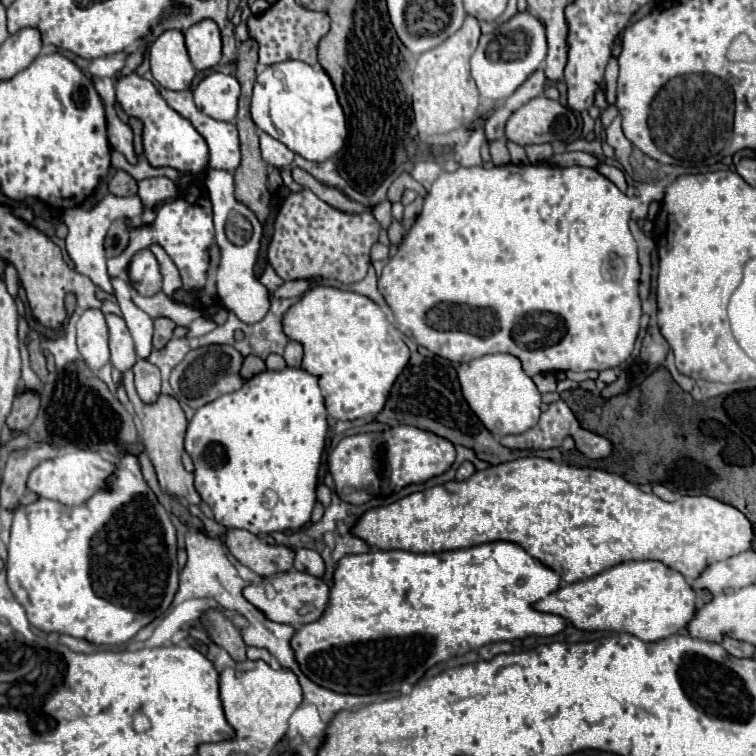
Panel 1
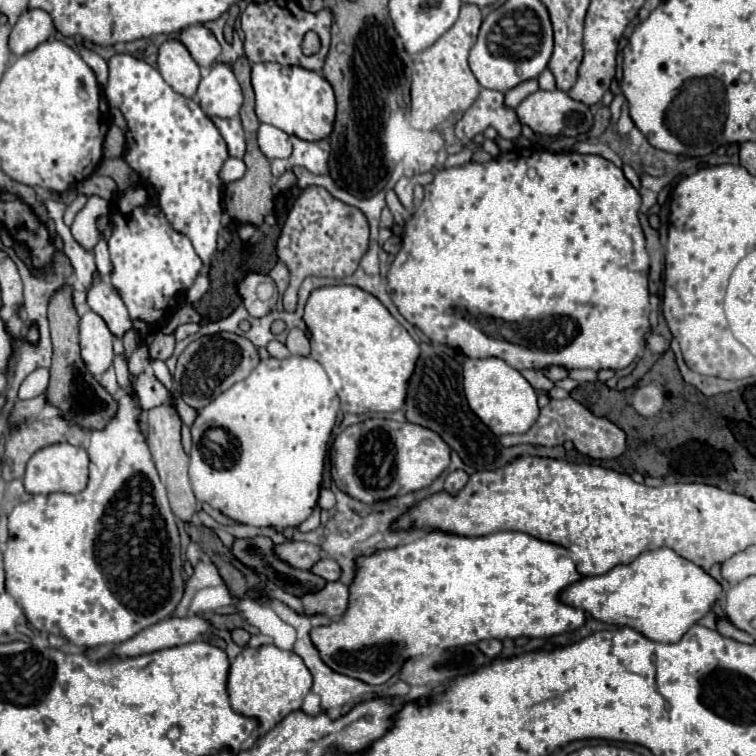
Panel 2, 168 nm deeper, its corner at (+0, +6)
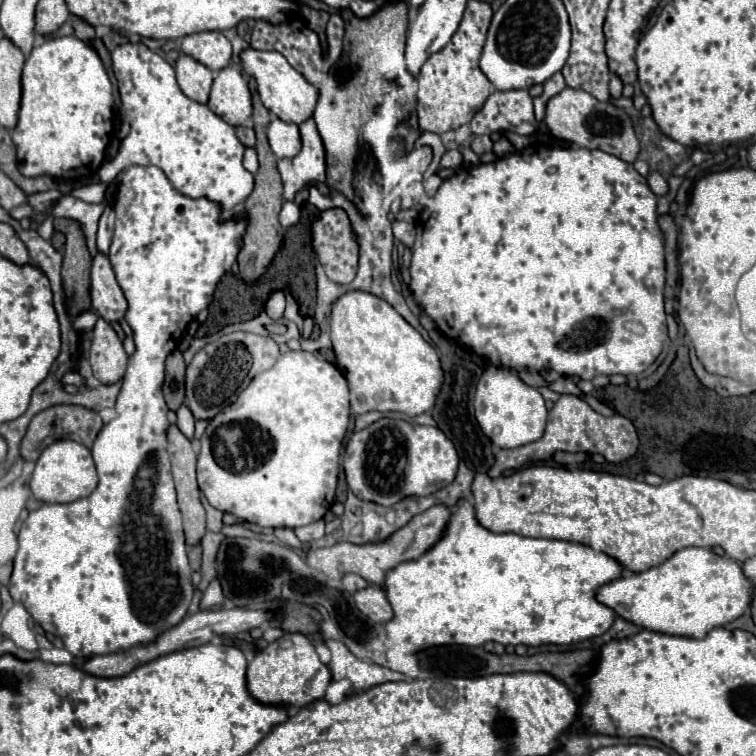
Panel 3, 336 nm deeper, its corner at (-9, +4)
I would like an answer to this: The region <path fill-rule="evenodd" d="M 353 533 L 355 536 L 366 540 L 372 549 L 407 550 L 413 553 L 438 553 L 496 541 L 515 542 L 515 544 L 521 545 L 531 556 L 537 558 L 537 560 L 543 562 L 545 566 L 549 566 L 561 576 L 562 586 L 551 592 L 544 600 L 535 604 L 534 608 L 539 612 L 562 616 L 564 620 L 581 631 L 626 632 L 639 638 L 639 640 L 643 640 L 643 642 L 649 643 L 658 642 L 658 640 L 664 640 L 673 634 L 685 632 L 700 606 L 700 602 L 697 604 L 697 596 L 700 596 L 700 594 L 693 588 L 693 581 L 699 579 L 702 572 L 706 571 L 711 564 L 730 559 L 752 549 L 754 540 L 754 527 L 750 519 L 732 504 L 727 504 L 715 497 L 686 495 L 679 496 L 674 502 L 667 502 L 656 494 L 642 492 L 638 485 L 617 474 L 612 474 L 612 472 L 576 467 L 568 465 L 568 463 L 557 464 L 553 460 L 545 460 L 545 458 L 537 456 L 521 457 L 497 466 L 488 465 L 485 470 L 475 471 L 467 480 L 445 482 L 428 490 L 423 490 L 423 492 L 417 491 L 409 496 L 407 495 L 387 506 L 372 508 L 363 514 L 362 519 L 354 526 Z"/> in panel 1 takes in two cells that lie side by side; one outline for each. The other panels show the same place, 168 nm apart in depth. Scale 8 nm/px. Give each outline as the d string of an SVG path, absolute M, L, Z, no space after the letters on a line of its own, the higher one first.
M537 456L521 457L512 462L505 462L497 466L488 465L488 468L475 471L467 480L461 482L449 481L444 484L433 486L423 492L415 492L409 496L405 496L400 500L381 506L380 508L372 508L363 514L362 519L354 526L353 533L357 537L362 537L363 540L370 544L372 549L379 550L407 550L413 553L438 553L447 550L457 550L460 548L469 548L478 544L486 544L488 542L504 541L515 542L531 554L537 560L543 562L545 566L555 570L563 584L571 584L592 578L600 572L621 564L622 562L640 561L640 560L658 560L669 568L682 572L686 576L686 580L693 583L695 579L699 579L703 571L706 571L713 563L718 563L723 560L738 556L742 552L752 549L754 540L754 527L750 519L732 506L712 496L679 496L674 502L667 502L659 498L656 494L642 492L635 483L629 482L627 479L612 474L612 472L602 471L601 469L590 469L587 467L576 467L573 465L557 464L553 460L545 460Z
M640 560L622 562L587 580L562 584L544 600L537 602L534 608L539 612L562 616L564 620L581 631L626 632L643 642L653 643L687 630L688 624L700 606L700 602L697 604L697 596L700 596L699 592L695 591L692 583L686 580L682 572L669 568L662 561Z

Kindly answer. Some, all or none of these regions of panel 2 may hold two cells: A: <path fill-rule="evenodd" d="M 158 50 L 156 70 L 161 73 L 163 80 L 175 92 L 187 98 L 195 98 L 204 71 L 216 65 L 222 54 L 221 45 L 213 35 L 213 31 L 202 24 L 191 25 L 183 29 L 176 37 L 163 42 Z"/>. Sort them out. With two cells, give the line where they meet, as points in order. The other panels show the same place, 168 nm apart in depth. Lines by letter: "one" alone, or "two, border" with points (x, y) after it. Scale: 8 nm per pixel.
A: two, border (176, 36), (192, 59), (204, 70)

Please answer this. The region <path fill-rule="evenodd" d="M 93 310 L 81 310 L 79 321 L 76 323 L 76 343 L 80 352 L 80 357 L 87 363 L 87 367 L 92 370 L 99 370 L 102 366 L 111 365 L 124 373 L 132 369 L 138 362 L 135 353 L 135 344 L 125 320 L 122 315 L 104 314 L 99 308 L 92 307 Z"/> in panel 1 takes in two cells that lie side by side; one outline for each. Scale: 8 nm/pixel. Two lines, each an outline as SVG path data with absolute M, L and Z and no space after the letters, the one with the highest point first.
M99 308L81 310L76 323L76 343L80 357L92 370L99 370L110 363L108 327L104 312Z
M110 313L104 316L108 327L110 363L122 373L129 371L138 362L131 333L122 315Z

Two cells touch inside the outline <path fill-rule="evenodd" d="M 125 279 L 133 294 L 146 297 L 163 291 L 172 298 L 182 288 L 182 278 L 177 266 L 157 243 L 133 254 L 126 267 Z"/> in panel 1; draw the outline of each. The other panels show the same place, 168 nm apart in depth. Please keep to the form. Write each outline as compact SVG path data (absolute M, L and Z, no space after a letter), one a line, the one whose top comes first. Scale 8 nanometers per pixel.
M151 244L149 249L151 249L151 252L155 254L155 257L157 257L157 260L159 261L163 276L162 291L165 295L169 296L169 298L172 298L173 294L182 288L180 272L178 271L177 266L175 266L175 263L172 262L171 257L169 257L167 252L165 252L165 249L159 244Z
M142 248L133 254L126 267L125 279L133 294L150 297L162 291L163 276L151 249Z

